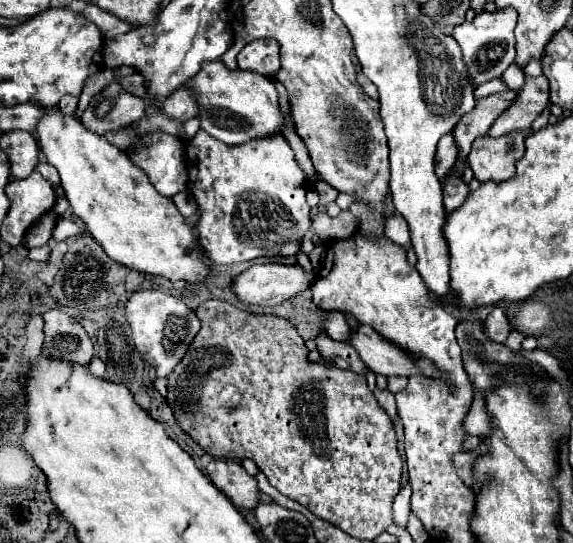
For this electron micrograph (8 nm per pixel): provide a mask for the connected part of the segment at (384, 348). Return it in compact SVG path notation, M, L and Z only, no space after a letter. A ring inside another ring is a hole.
M359 325L355 333L349 333L351 347L359 353L361 361L379 375L433 375L435 369L429 361L417 361L405 355L397 345L385 341L369 325Z

